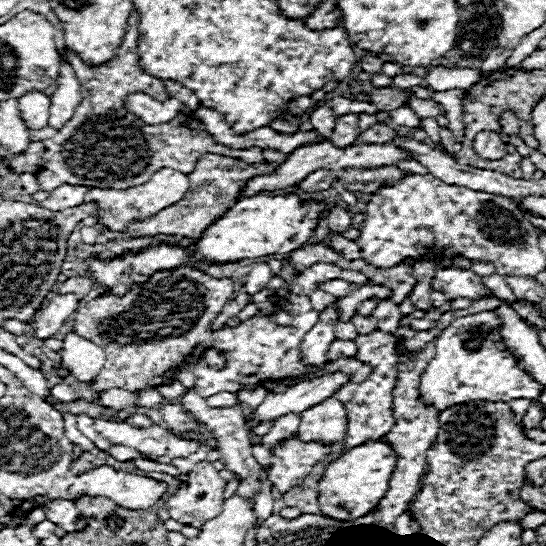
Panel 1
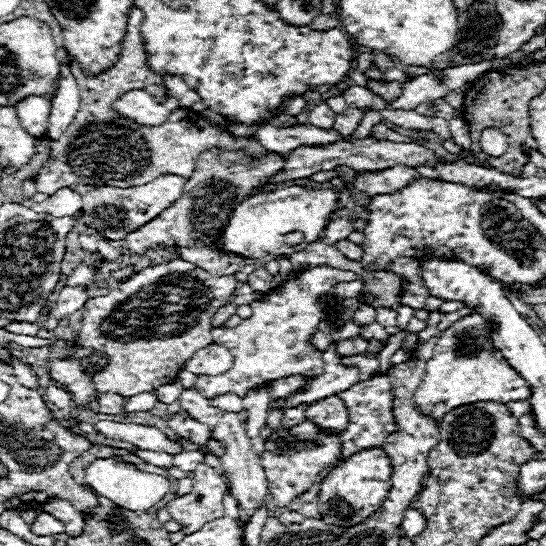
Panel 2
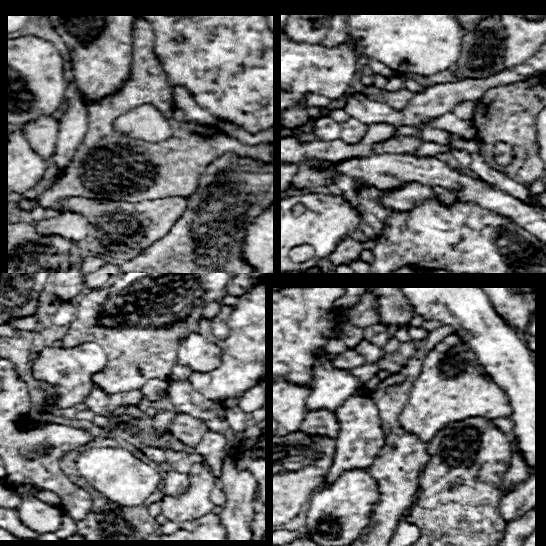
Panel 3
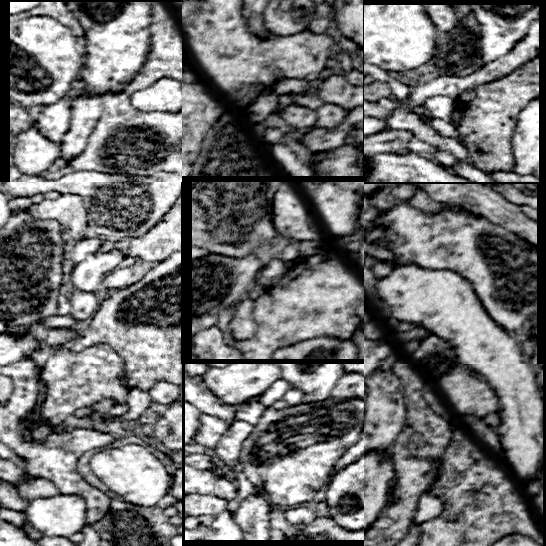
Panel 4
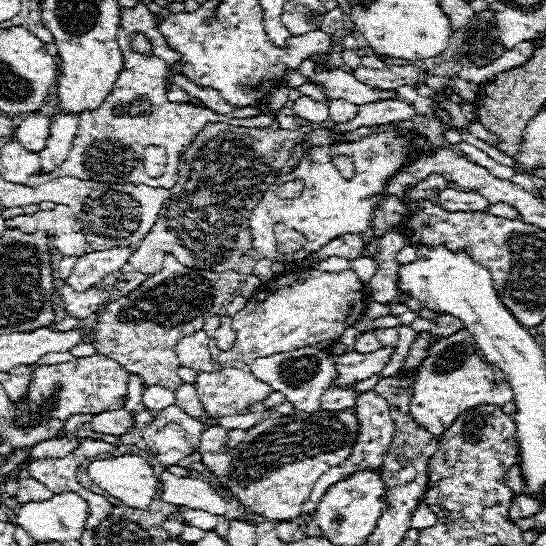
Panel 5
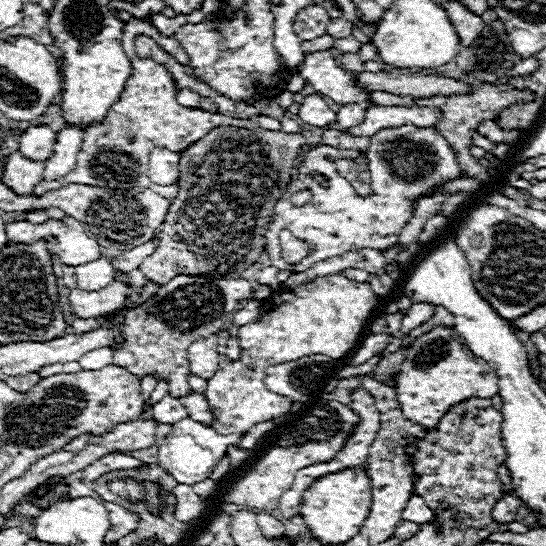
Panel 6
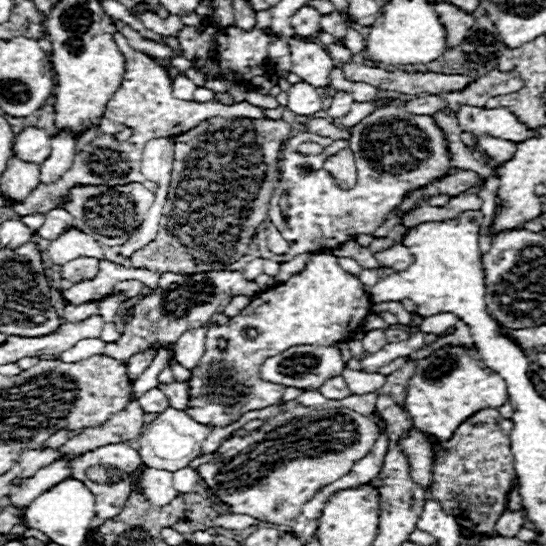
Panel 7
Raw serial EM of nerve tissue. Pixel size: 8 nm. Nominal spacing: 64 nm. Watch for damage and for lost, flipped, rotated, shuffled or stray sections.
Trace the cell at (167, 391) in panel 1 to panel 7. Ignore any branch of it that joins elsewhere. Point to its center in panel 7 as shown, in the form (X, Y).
(154, 401)

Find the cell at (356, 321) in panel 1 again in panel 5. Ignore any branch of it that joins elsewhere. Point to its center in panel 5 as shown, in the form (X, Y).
(389, 337)

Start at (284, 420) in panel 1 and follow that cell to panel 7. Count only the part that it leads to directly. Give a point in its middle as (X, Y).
(303, 367)

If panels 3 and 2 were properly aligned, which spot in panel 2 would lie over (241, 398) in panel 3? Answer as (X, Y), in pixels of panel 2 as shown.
(250, 404)

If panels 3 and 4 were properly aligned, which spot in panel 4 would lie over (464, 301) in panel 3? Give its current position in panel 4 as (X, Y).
(452, 297)

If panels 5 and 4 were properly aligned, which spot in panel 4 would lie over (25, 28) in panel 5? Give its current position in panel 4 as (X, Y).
(47, 21)

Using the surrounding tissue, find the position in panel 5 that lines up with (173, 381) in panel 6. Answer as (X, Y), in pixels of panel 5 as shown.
(160, 371)

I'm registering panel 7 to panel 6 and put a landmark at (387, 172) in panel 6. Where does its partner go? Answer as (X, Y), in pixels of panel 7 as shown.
(373, 161)

